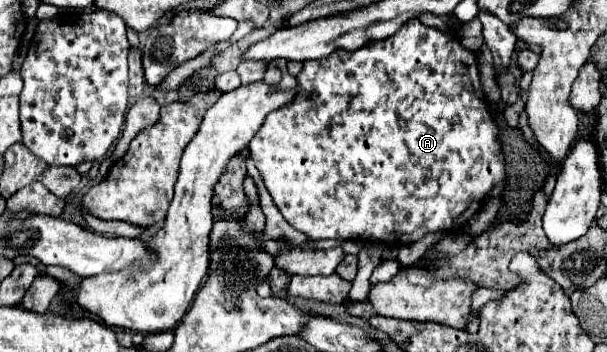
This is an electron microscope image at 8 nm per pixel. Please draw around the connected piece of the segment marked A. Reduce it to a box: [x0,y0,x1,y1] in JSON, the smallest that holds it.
[248,18,506,246]

